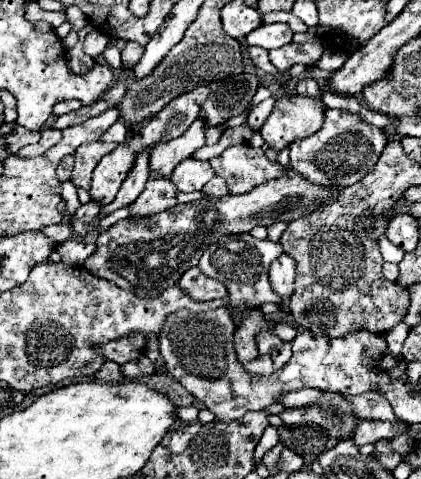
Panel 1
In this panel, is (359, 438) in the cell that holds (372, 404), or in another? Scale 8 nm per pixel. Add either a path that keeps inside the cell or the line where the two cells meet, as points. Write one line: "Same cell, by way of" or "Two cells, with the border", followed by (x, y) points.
Two cells, with the border (360, 421), (378, 420), (385, 421), (388, 423), (401, 422)

